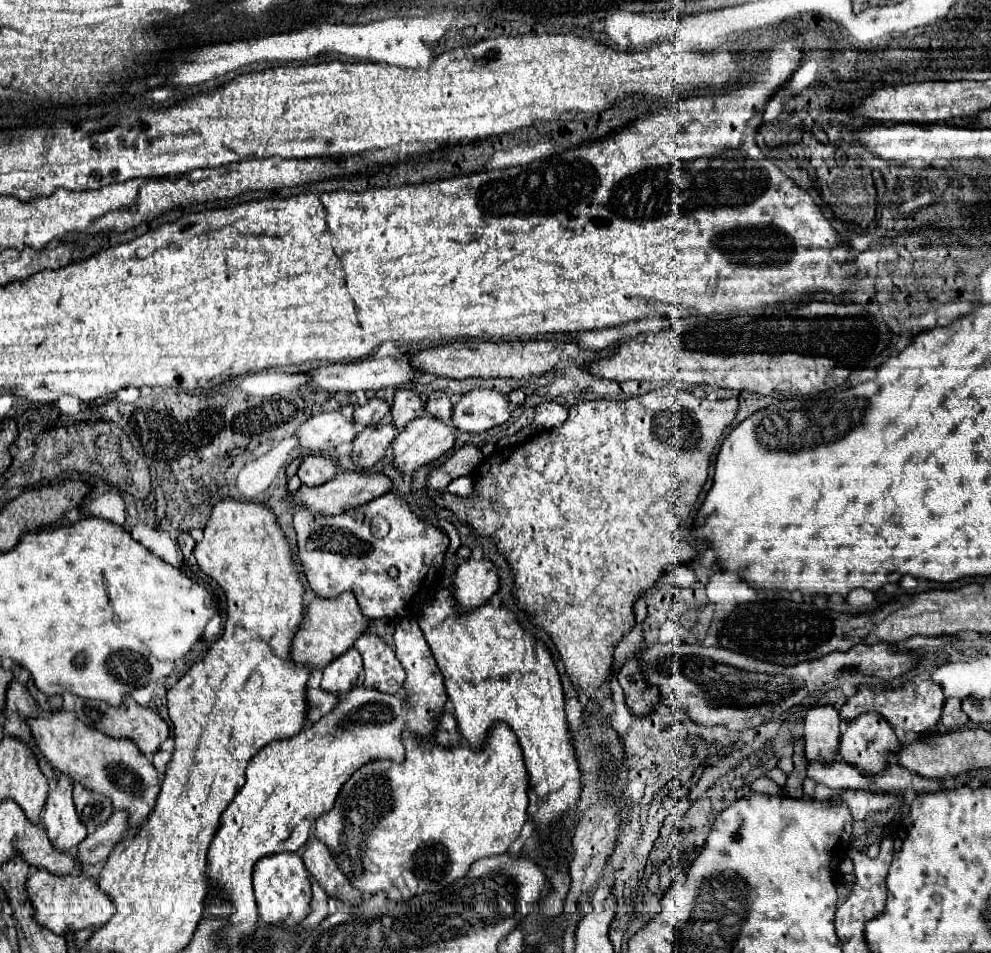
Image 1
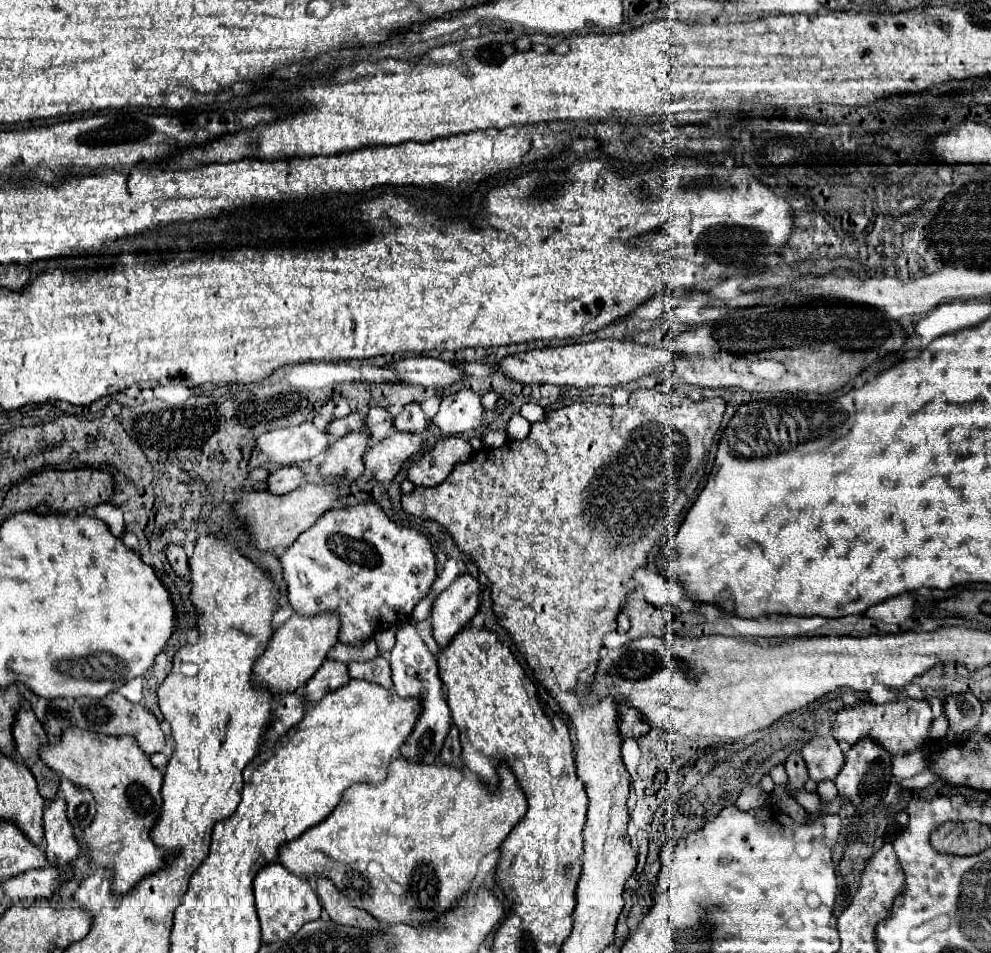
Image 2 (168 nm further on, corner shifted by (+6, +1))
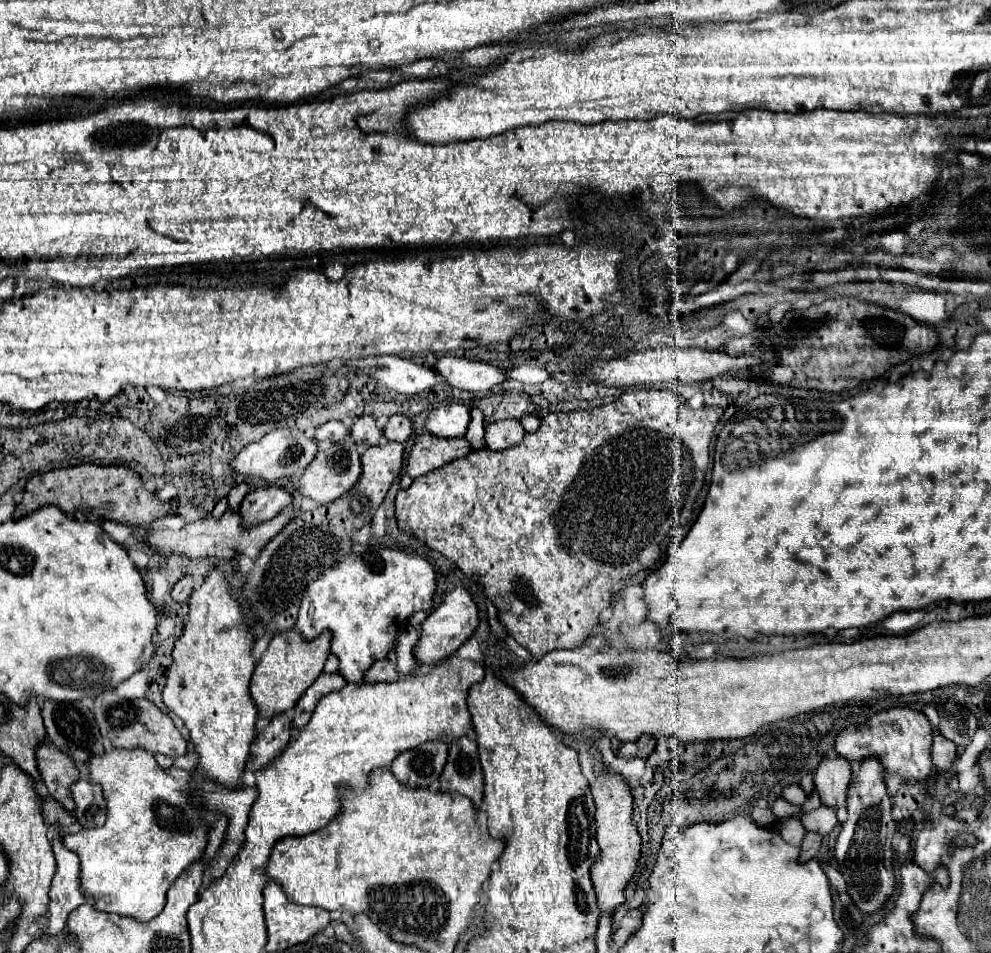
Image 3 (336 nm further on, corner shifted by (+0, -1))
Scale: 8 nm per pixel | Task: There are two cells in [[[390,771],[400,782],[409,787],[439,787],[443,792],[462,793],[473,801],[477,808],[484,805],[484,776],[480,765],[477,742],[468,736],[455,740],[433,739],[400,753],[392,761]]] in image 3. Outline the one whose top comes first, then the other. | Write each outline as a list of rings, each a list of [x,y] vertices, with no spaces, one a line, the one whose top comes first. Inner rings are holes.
[[[464,735],[448,742],[448,756],[439,788],[443,792],[462,793],[477,808],[483,807],[484,776],[476,741]]]
[[[433,739],[400,753],[390,771],[409,787],[439,787],[440,776],[448,756],[448,740]]]

